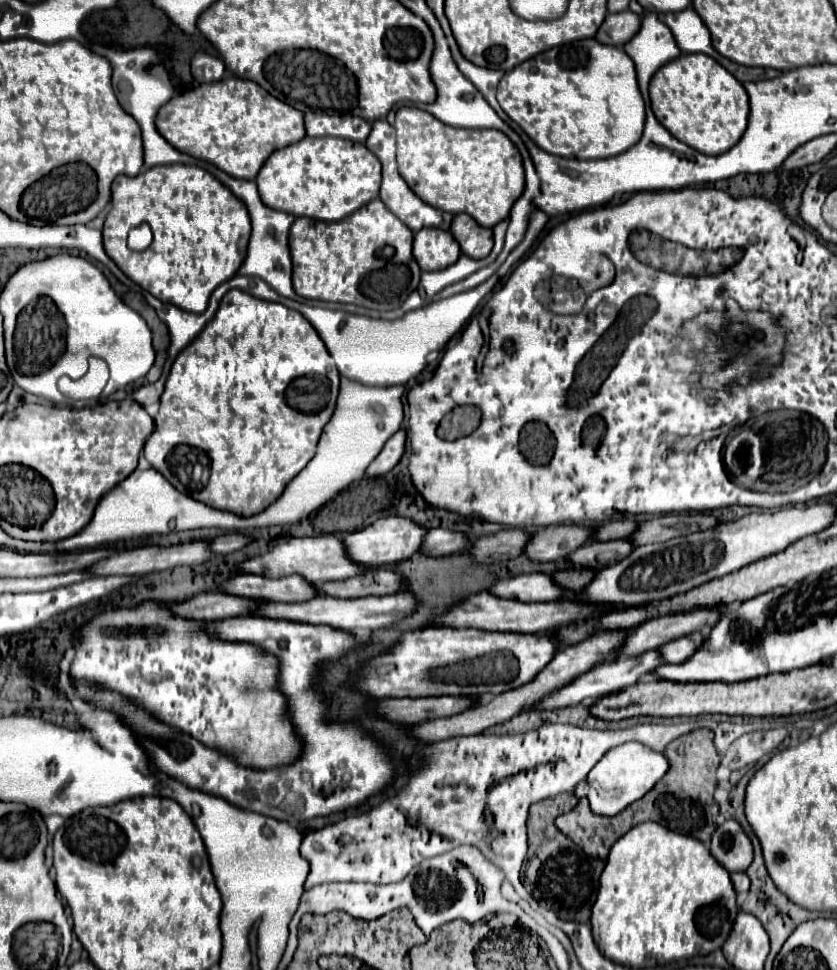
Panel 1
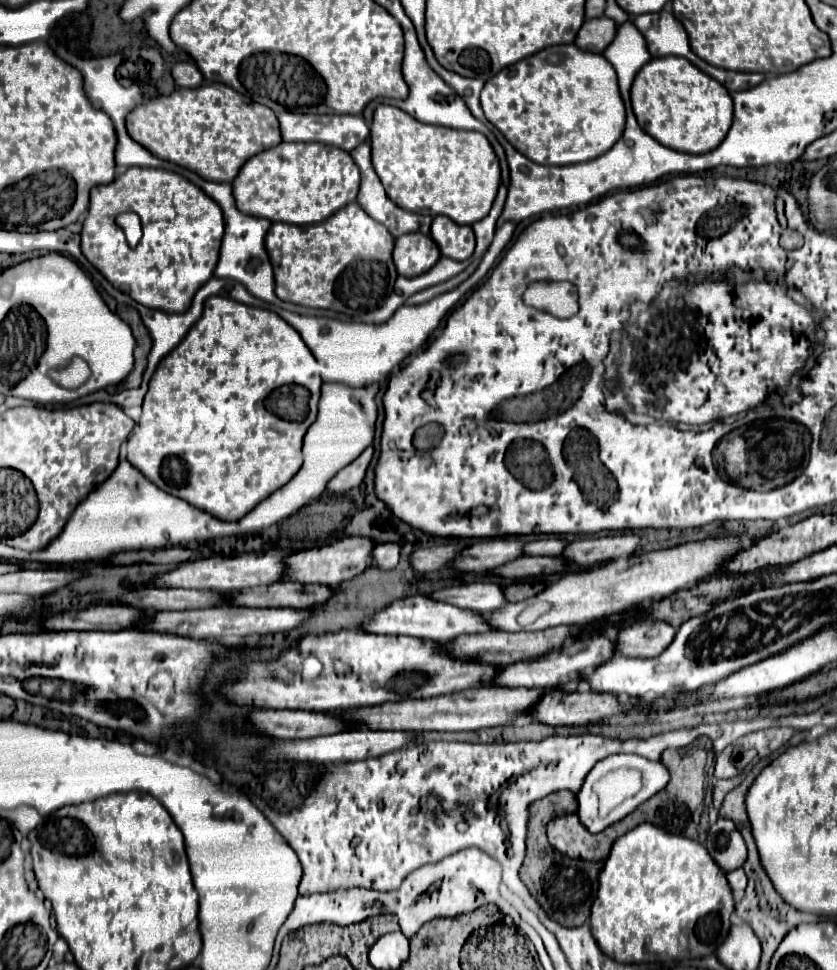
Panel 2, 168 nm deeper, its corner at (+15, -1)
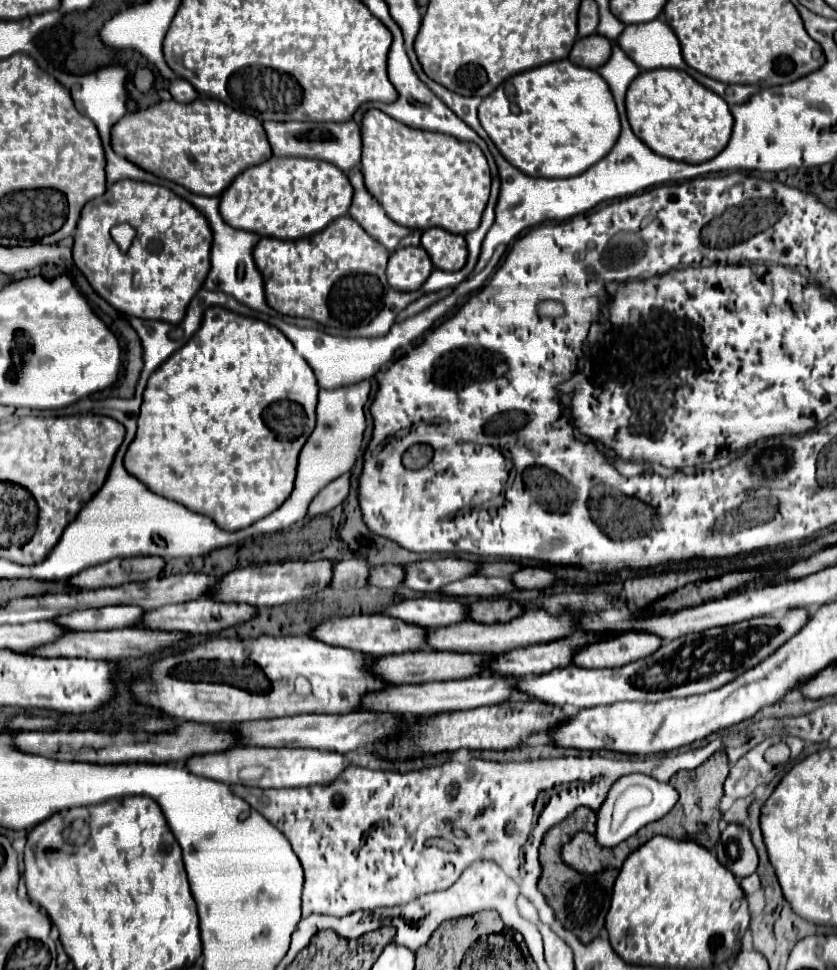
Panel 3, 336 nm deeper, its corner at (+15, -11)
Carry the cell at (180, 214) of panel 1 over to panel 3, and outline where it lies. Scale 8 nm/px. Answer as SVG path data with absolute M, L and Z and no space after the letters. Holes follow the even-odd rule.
M120 180L110 184L100 198L94 198L82 208L74 234L72 258L78 270L86 276L86 280L94 288L94 292L100 298L104 298L114 310L142 320L164 320L176 324L180 322L180 318L184 318L188 302L196 296L196 292L204 284L204 278L208 276L210 246L212 246L212 232L208 222L186 200L182 200L164 186L136 180ZM122 222L128 222L136 230L135 239L125 253L116 246L116 242L110 236L110 228Z

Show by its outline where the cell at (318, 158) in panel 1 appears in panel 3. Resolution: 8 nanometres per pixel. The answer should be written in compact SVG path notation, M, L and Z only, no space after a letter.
M270 158L238 174L220 196L218 210L222 220L232 228L278 240L298 240L346 216L350 202L352 186L336 166L312 158Z

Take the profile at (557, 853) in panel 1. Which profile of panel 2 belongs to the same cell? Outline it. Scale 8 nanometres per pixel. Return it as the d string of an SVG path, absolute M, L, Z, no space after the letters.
M566 790L552 792L550 796L536 800L530 804L530 820L528 820L528 834L526 834L526 858L520 868L520 878L528 886L530 894L536 896L538 904L544 912L564 924L564 926L582 926L590 916L590 904L596 898L598 888L598 872L602 870L602 862L582 862L572 860L560 854L556 848L550 846L546 838L546 824L558 814L572 814L576 812L576 800L572 802L572 794Z

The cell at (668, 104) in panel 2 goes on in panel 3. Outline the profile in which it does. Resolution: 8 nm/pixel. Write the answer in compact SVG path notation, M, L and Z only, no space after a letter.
M684 70L640 72L628 88L626 112L632 132L650 150L688 164L700 164L720 154L730 140L734 124L728 104Z

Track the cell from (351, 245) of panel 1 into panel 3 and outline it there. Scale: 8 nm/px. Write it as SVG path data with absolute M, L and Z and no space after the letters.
M346 216L336 218L336 222L330 222L318 234L300 238L296 242L276 242L276 238L260 238L260 242L252 250L256 268L264 278L264 296L270 308L280 314L310 318L320 322L322 326L334 326L342 330L366 326L384 308L384 294L390 290L384 274L388 256L388 250L384 250L380 242L364 234L364 228Z

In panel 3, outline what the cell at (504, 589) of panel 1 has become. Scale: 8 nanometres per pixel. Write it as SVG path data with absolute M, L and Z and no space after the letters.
M412 598L412 600L400 600L398 604L392 604L380 614L398 618L406 624L416 624L422 628L440 628L450 626L456 622L466 620L466 606L456 600L440 600L440 598Z

